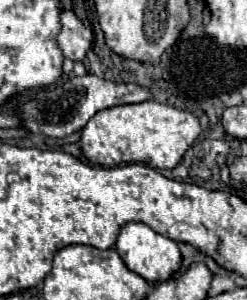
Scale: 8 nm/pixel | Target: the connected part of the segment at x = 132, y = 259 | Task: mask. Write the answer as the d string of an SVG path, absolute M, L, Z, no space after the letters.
M127 222L119 230L119 236L117 236L117 242L115 242L115 250L121 256L121 260L125 262L125 266L131 272L135 272L141 278L145 278L147 282L167 280L181 266L181 252L177 248L177 242L167 238L167 236L161 236L161 234L153 232L147 224L141 224L141 222Z

